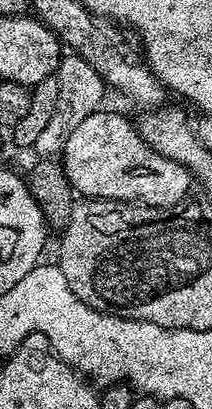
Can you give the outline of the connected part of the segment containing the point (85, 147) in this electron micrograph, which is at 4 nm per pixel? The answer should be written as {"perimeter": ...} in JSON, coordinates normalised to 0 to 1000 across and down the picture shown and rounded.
{"perimeter":[[[467,269],[396,289],[396,298],[377,298],[377,308],[358,308],[340,328],[321,328],[321,347],[292,359],[283,399],[321,425],[321,445],[344,455],[354,472],[387,484],[693,499],[703,509],[807,509],[863,496],[901,477],[892,474],[906,447],[896,418],[849,396],[774,386],[774,377],[717,367],[717,357],[679,347],[627,291],[608,293],[557,274],[500,271]]]}

